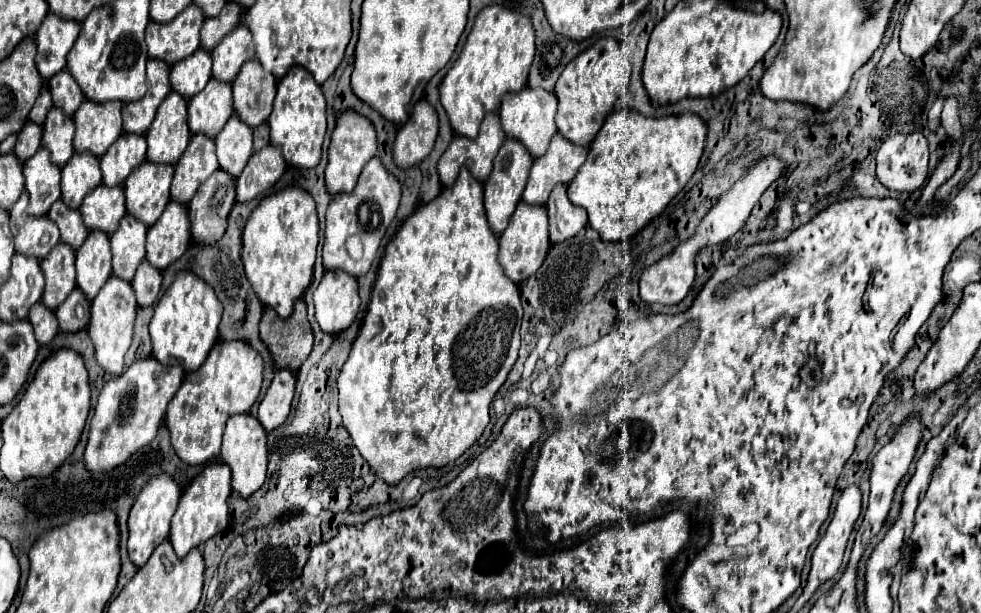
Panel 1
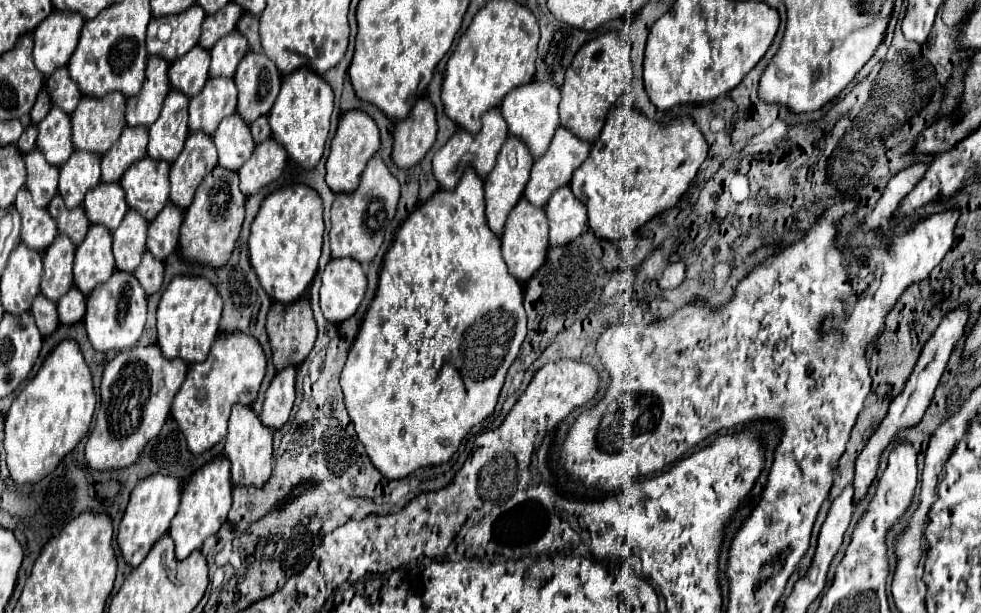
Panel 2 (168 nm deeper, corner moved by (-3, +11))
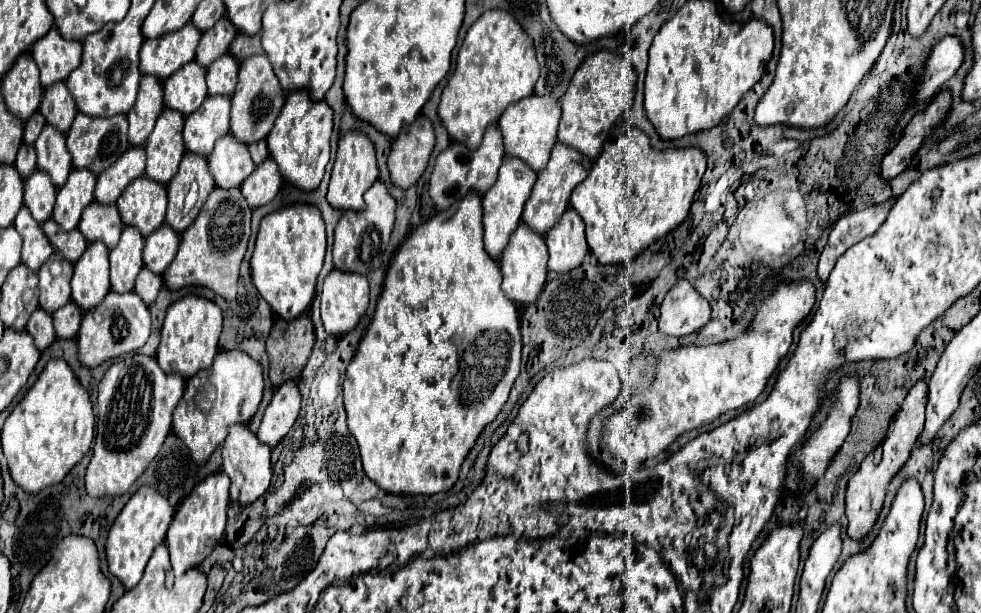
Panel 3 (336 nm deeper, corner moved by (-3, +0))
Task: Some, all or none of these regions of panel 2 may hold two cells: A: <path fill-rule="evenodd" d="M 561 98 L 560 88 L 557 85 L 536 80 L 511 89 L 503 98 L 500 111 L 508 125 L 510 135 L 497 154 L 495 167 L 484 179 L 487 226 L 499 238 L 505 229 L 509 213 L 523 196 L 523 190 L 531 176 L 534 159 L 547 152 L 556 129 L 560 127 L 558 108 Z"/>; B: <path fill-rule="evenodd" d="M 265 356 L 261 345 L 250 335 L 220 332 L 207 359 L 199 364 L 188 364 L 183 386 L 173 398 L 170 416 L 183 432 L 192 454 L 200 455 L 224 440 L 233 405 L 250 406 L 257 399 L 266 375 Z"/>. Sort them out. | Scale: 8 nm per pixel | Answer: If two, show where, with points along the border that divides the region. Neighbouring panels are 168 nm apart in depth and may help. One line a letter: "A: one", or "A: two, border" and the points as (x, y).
A: two, border (510, 134), (521, 140), (534, 158)
B: one

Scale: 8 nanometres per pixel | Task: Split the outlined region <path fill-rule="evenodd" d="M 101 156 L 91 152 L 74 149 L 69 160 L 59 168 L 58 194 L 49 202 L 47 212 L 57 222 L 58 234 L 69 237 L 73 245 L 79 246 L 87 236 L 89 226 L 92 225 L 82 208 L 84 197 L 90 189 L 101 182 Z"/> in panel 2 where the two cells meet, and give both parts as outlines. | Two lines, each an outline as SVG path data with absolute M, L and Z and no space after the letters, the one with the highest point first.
M74 149L69 160L59 168L58 195L68 209L82 206L90 189L101 182L101 156Z
M55 194L46 209L53 220L57 222L58 234L69 237L75 246L79 246L85 240L92 223L87 219L82 206L68 209L61 196Z

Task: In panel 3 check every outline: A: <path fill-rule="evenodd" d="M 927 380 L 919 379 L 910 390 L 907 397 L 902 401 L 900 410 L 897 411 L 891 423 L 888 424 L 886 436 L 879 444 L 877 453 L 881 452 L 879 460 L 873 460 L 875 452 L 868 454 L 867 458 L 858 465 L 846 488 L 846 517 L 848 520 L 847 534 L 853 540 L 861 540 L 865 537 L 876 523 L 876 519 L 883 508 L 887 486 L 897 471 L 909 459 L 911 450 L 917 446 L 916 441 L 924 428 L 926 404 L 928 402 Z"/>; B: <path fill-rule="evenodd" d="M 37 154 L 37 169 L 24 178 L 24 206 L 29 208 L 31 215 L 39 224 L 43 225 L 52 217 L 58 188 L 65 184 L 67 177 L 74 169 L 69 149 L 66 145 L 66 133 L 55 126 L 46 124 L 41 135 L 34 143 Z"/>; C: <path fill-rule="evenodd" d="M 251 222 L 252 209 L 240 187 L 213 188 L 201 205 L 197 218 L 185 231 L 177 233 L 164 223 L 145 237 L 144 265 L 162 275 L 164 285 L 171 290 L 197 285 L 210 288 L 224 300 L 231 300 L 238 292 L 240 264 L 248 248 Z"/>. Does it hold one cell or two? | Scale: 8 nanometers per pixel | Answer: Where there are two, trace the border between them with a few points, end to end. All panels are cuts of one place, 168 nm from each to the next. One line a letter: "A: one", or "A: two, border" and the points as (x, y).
A: one
B: two, border (37, 169), (42, 170), (57, 189)
C: two, border (180, 233), (176, 254), (162, 275)

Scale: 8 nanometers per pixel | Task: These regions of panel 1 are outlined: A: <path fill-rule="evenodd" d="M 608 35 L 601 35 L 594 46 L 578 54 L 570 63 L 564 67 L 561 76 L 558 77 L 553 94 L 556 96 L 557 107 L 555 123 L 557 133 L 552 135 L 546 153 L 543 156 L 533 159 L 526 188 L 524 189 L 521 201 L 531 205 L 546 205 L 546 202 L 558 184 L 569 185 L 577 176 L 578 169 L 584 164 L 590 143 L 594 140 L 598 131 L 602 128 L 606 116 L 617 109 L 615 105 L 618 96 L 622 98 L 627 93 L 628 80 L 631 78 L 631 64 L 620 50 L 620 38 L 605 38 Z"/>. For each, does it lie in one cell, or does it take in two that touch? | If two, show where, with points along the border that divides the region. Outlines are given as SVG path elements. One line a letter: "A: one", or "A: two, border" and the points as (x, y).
A: two, border (556, 133), (563, 135), (573, 143), (587, 148)

